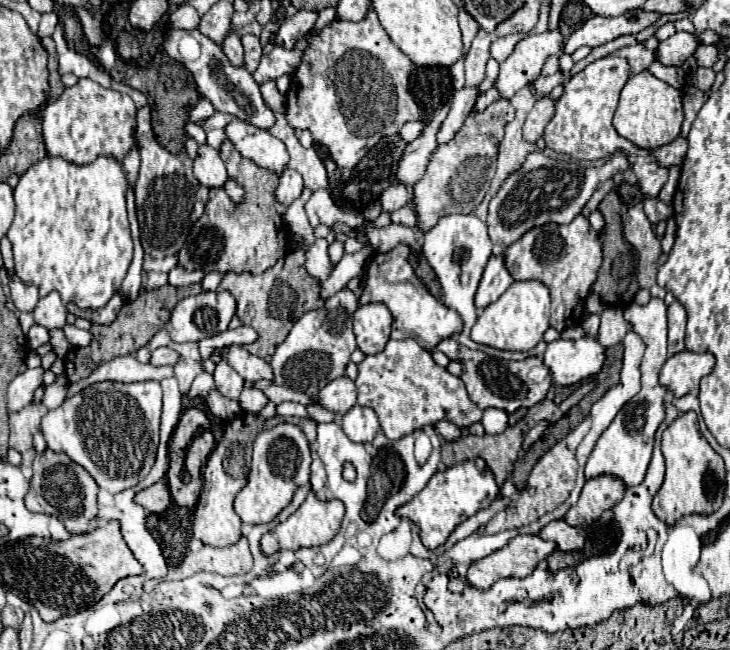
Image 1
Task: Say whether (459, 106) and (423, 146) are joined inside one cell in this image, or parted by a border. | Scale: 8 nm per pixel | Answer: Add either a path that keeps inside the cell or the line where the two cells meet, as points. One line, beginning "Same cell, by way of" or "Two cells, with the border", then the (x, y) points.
Two cells, with the border (439, 144), (437, 142), (438, 131), (440, 131), (442, 123), (446, 120), (446, 117), (448, 116), (449, 102)

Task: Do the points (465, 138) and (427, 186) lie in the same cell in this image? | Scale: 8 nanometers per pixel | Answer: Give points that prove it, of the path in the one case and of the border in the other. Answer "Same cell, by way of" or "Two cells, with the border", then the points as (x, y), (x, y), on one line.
Same cell, by way of (451, 170)

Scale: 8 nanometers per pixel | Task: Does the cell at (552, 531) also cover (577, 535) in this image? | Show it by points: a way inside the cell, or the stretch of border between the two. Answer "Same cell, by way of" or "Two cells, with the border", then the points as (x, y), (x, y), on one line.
Same cell, by way of (565, 534)

